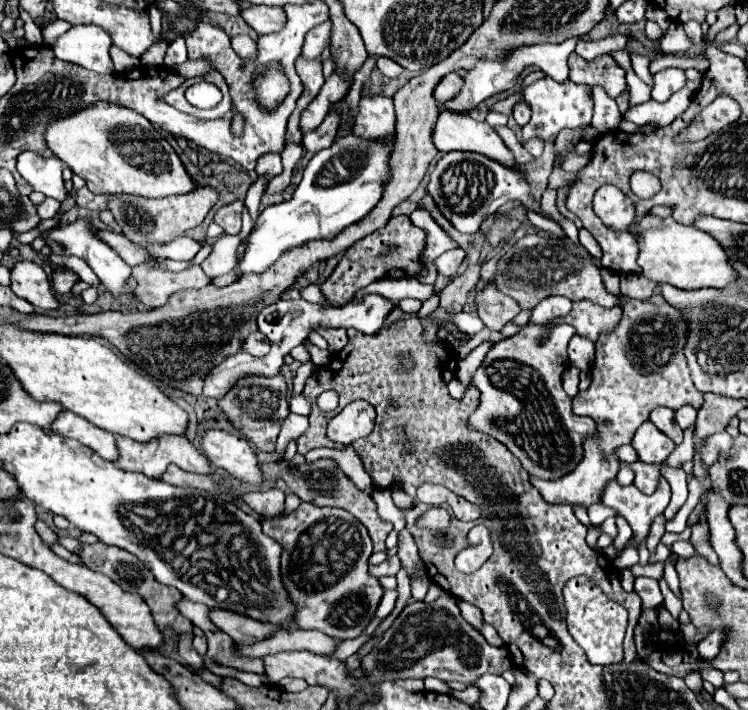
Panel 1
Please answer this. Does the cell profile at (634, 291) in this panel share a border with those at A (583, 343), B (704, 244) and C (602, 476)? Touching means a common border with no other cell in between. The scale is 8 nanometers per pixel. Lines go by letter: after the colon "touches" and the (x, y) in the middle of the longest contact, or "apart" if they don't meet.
A: apart
B: touches (647, 278)
C: touches (639, 299)

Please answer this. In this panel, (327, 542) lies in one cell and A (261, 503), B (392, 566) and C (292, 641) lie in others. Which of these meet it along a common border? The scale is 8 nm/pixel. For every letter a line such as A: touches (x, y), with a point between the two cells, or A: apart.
A: touches (274, 516)
B: touches (371, 574)
C: touches (316, 629)

